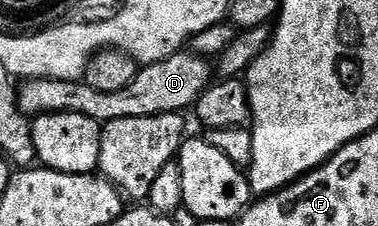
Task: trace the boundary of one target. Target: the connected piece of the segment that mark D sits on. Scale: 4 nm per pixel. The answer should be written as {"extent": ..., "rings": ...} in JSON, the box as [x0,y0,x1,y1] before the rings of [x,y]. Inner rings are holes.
{"extent":[17,53,215,125],"rings":[[[178,53],[158,63],[142,66],[135,81],[115,93],[99,93],[83,81],[55,81],[54,79],[30,79],[20,84],[17,103],[22,113],[30,117],[53,113],[79,113],[104,125],[117,118],[151,117],[185,113],[196,104],[197,98],[208,89],[215,71],[209,68],[210,60],[192,53]]]}

